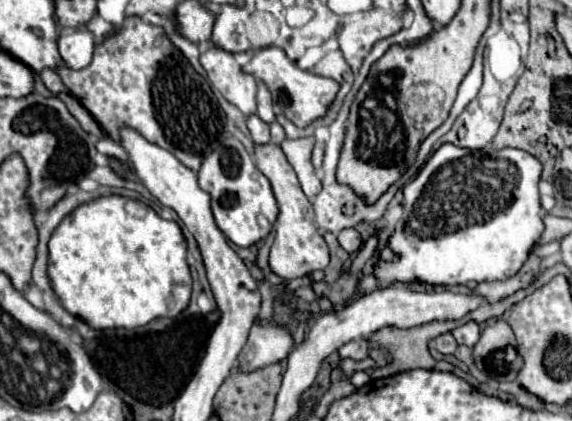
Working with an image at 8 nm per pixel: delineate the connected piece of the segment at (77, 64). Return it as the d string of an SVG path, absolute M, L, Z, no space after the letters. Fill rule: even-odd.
M84 29L64 31L58 37L58 51L70 69L82 69L92 61L94 35Z

